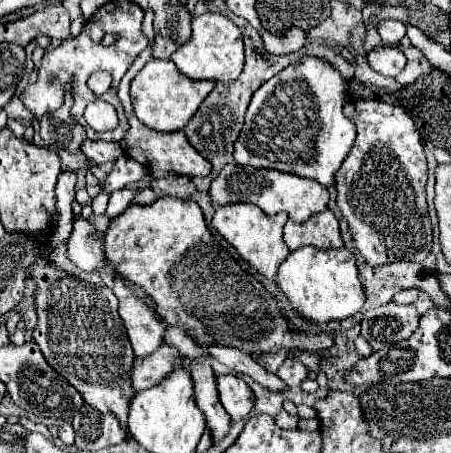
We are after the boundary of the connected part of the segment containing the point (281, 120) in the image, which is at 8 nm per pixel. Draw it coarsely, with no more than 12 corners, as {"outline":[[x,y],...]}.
{"outline":[[304,57],[252,97],[236,165],[330,187],[346,81]]}

